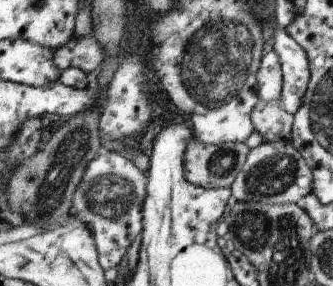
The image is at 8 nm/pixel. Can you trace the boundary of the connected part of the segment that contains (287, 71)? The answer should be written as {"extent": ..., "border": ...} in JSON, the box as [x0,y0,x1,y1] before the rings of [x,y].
{"extent":[272,23,310,115],"border":[[[273,23],[274,31],[272,50],[278,55],[280,70],[282,71],[282,84],[278,102],[281,109],[293,115],[301,105],[306,84],[310,78],[310,71],[305,52],[293,41],[283,29],[277,29]]]}

